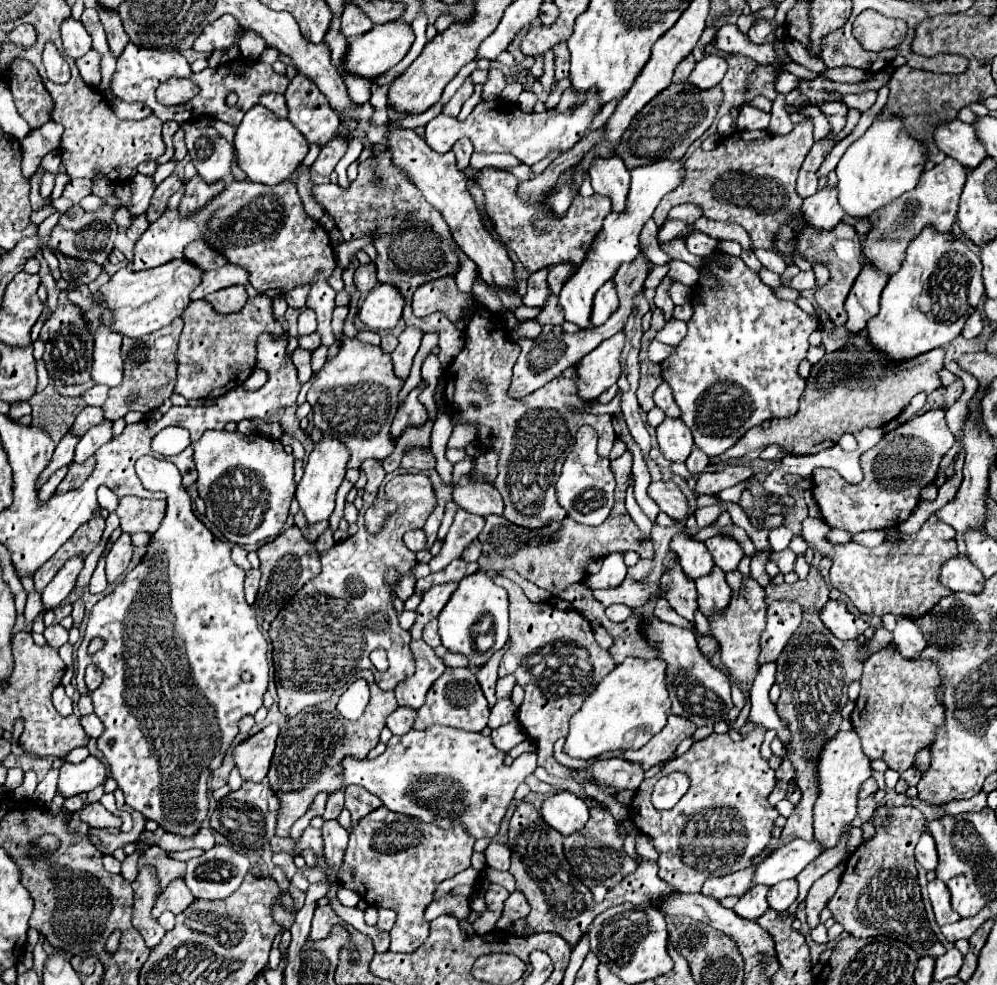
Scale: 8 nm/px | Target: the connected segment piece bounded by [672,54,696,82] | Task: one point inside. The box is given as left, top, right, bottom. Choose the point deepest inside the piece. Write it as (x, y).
(683, 70)

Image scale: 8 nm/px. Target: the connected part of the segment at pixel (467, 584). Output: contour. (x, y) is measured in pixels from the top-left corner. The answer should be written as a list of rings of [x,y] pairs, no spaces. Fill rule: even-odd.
[[[478,570],[470,576],[464,576],[458,582],[456,592],[450,596],[446,608],[438,616],[438,630],[442,644],[450,652],[460,652],[470,660],[470,668],[482,666],[496,650],[500,650],[508,640],[508,596],[506,590],[496,586],[494,580]],[[480,636],[488,638],[488,644],[480,644]]]

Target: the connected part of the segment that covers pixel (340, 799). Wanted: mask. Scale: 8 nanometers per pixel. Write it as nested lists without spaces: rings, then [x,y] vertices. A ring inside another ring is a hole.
[[[344,788],[338,790],[338,792],[334,792],[334,794],[328,798],[326,810],[324,810],[322,818],[324,818],[324,820],[334,820],[334,818],[340,816],[342,810],[344,810]]]

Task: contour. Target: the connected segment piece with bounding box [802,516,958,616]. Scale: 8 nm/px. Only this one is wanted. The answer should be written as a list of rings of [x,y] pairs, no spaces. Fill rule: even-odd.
[[[930,516],[916,534],[904,534],[902,544],[898,547],[886,544],[867,548],[856,542],[848,544],[830,544],[826,540],[828,526],[822,520],[806,518],[802,524],[804,540],[816,552],[832,560],[830,584],[844,592],[854,606],[864,614],[894,614],[894,616],[922,616],[928,612],[940,598],[952,594],[938,580],[940,566],[956,556],[956,530],[940,522],[936,516]]]

